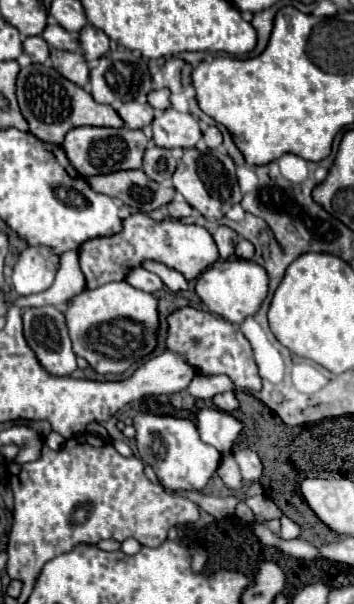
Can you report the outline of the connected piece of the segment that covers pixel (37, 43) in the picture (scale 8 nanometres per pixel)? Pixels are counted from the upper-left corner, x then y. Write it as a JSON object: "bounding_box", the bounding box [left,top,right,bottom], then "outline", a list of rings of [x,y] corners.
{"bounding_box":[22,36,50,64],"outline":[[[28,36],[22,46],[24,46],[24,52],[30,54],[32,62],[42,64],[42,62],[48,58],[50,48],[48,48],[48,44],[42,40],[42,36]]]}

